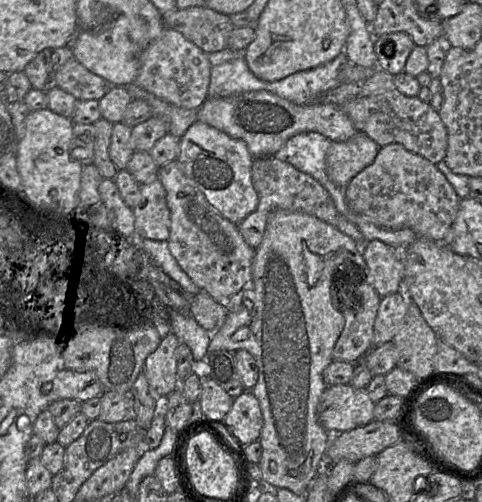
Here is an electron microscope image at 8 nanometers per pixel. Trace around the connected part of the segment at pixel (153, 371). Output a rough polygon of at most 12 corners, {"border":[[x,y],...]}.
{"border":[[170,332],[143,365],[164,400],[192,374],[190,348]]}

